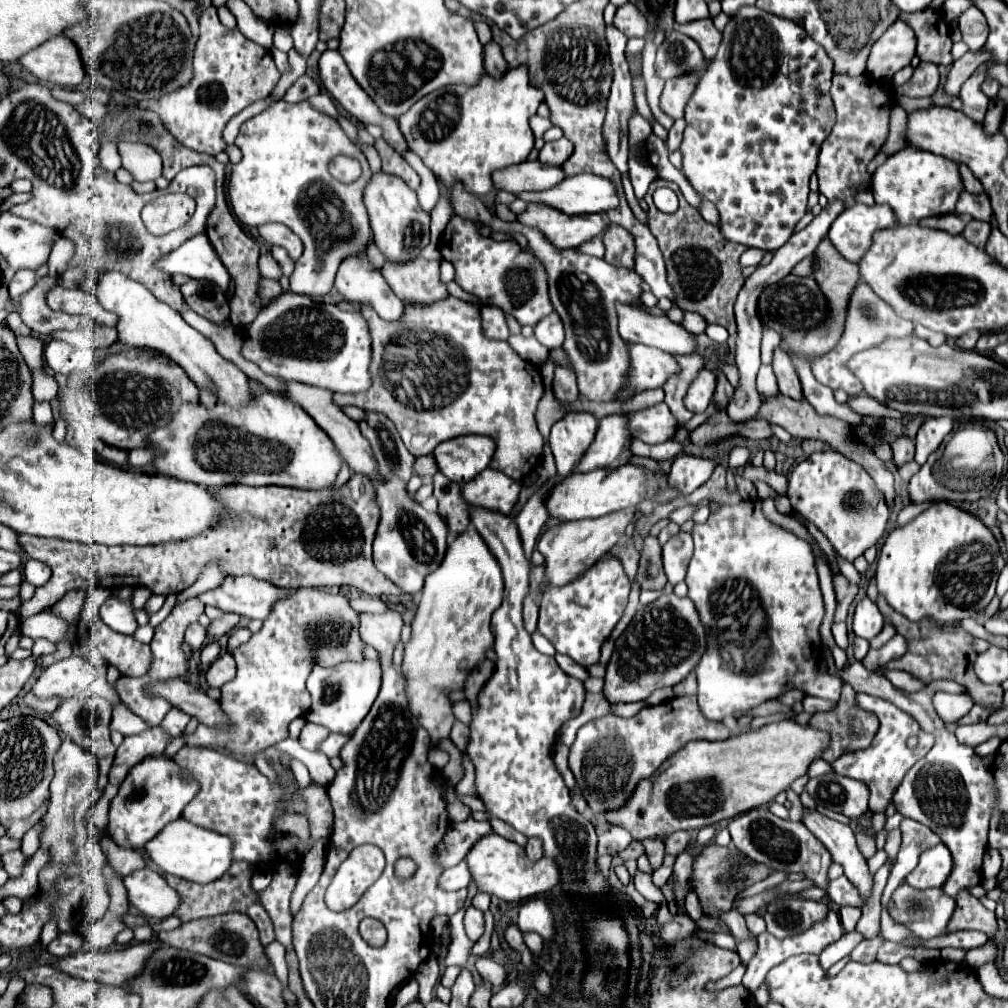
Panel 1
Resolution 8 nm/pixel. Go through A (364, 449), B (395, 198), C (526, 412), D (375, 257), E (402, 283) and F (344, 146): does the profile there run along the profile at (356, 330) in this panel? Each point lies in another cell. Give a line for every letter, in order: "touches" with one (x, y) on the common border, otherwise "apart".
A: touches (311, 385)
B: apart
C: touches (369, 362)
D: apart
E: apart
F: touches (303, 293)

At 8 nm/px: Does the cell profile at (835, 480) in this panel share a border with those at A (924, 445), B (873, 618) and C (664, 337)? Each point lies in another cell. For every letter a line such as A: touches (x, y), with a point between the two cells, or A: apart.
A: apart
B: apart
C: apart

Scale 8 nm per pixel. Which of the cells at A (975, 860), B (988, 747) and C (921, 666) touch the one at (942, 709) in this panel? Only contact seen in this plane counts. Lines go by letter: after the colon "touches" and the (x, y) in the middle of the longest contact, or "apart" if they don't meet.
A: touches (933, 704)
B: apart
C: touches (970, 697)

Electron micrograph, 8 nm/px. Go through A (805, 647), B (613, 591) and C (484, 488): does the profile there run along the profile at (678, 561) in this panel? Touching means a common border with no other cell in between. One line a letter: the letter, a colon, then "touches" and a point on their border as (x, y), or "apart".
A: touches (691, 556)
B: apart
C: apart

